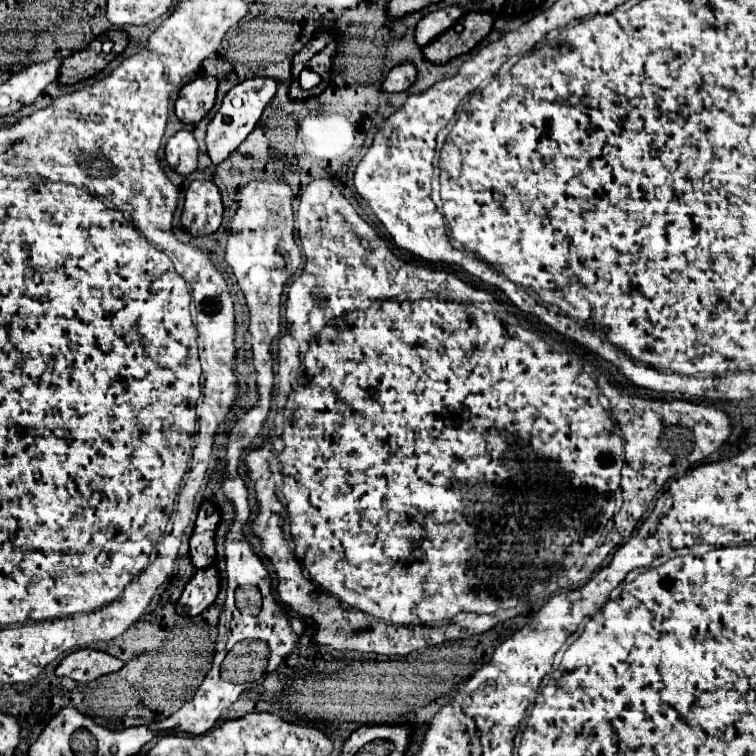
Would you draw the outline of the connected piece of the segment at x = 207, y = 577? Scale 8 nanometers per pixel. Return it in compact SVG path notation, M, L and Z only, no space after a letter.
M211 565L207 569L197 569L195 575L185 585L177 611L187 617L199 615L217 599L219 583L221 583L221 577L219 577L219 569L215 565Z

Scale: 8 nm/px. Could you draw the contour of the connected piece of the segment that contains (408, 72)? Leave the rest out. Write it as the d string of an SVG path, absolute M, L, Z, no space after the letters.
M405 61L389 71L387 79L383 81L383 91L389 93L407 91L415 83L415 79L417 79L417 67L411 61Z

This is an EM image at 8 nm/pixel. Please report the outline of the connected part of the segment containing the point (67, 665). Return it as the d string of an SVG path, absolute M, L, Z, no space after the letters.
M79 649L71 655L67 655L59 667L57 675L71 677L75 681L93 681L101 675L119 671L123 667L123 661L97 649Z

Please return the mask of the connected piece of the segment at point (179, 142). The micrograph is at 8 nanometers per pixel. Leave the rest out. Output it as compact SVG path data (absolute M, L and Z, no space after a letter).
M181 129L167 141L165 159L177 173L181 175L193 173L197 169L197 157L199 157L199 145L191 131Z

